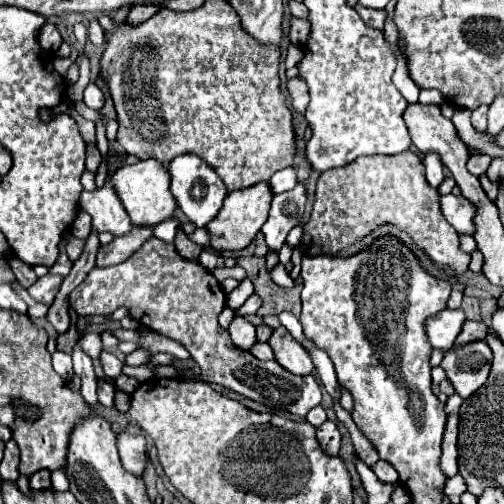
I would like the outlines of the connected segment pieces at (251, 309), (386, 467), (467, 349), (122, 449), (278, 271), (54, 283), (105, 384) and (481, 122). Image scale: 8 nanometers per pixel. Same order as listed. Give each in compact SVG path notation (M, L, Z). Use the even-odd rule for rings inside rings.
M250 295L248 299L246 299L246 303L240 307L240 309L236 309L236 313L238 315L250 315L250 313L256 313L256 309L260 307L260 297L258 295Z
M379 460L378 463L372 467L372 471L374 471L376 477L378 477L380 481L384 481L384 483L399 480L399 475L396 473L396 469L394 469L390 463L386 463L386 461Z
M474 341L462 347L452 347L444 353L442 367L452 381L456 393L468 399L480 385L486 383L492 363L492 351L486 341Z
M118 433L118 453L122 467L136 475L142 477L148 455L146 455L146 437L144 435L130 435L130 433Z
M280 263L275 266L275 280L273 281L282 287L291 288L295 285L294 280L289 276L285 267Z
M48 273L48 275L40 277L40 279L28 289L28 293L30 293L36 301L46 303L46 305L52 305L52 301L54 301L54 297L56 297L56 291L58 291L60 283L62 283L62 277L50 275L50 273Z
M100 379L98 381L98 401L104 405L104 407L112 407L114 405L114 385L106 379Z
M480 105L478 109L472 111L472 125L476 131L486 129L486 113L488 113L488 105Z

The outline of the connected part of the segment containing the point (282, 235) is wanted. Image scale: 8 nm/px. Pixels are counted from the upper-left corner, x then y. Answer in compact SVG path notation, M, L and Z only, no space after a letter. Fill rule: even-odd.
M302 183L288 193L274 195L268 221L262 227L266 245L270 249L280 251L282 243L288 237L288 231L292 227L296 227L304 215L304 203L306 203L306 191L304 191Z

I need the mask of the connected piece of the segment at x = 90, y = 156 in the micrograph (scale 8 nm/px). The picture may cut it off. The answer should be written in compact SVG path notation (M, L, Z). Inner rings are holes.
M90 143L90 145L86 147L86 169L92 171L92 173L96 173L98 167L100 167L100 163L102 163L100 151L98 151L98 147L96 147L94 143Z

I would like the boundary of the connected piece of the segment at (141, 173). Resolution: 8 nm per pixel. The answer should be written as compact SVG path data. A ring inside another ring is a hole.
M156 159L138 161L134 165L124 165L120 171L116 171L116 177L112 177L116 183L116 193L120 195L124 209L128 211L134 225L156 225L170 217L174 217L176 199L170 191L170 171Z

